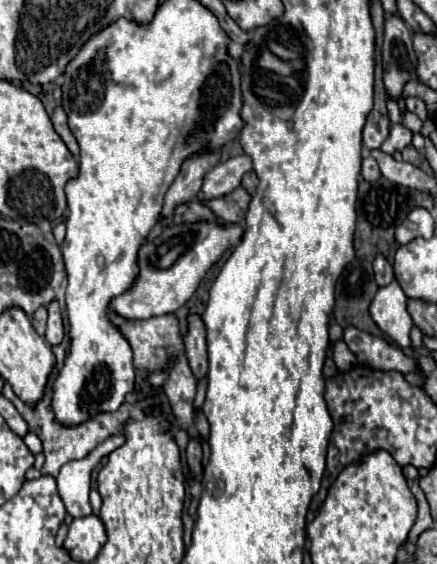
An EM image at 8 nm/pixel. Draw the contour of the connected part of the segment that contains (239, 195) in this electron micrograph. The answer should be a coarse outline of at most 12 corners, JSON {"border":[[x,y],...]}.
{"border":[[242,186],[222,198],[198,200],[222,222],[244,220],[250,194]]}

